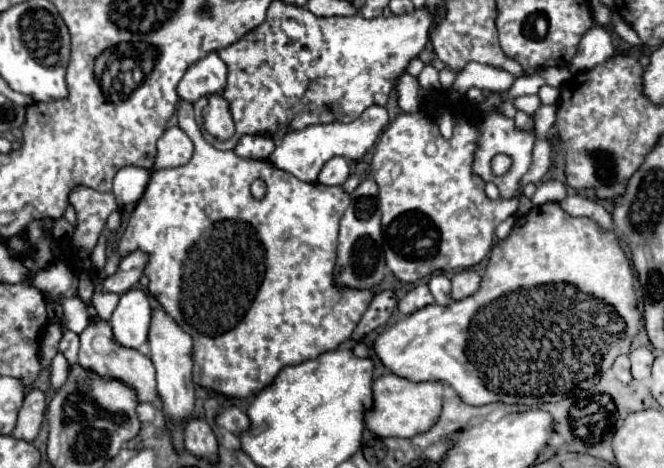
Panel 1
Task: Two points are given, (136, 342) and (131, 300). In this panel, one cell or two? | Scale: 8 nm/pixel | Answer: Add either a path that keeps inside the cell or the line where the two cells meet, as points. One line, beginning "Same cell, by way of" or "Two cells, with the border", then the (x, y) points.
Same cell, by way of (139, 321)

